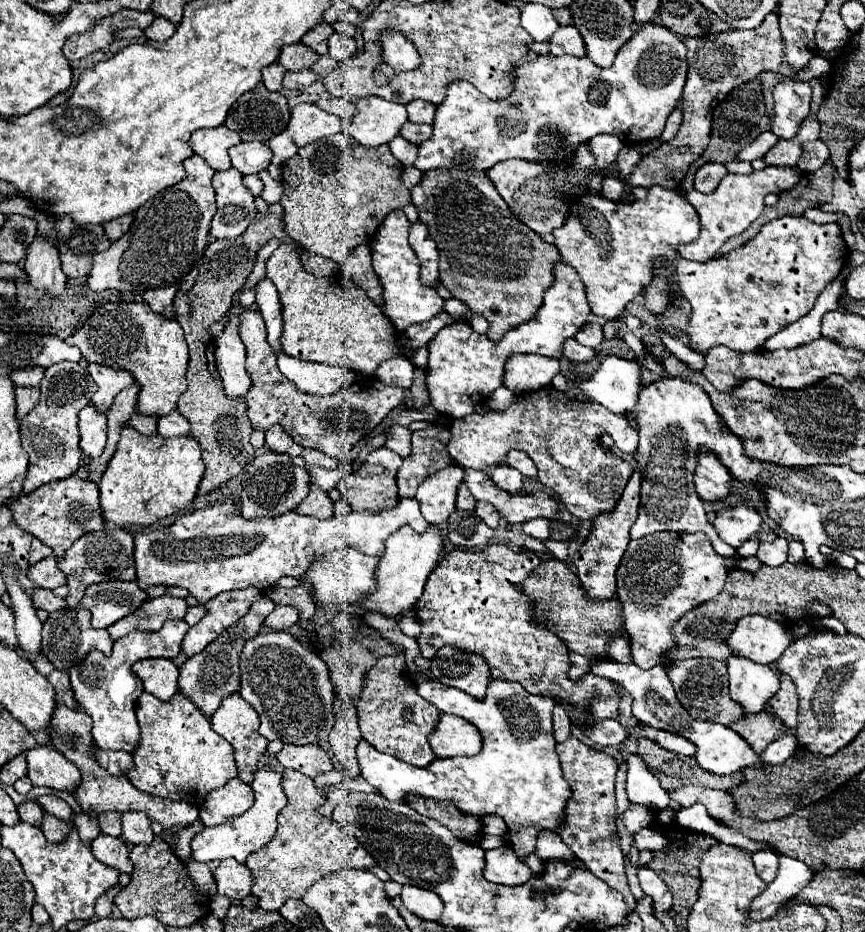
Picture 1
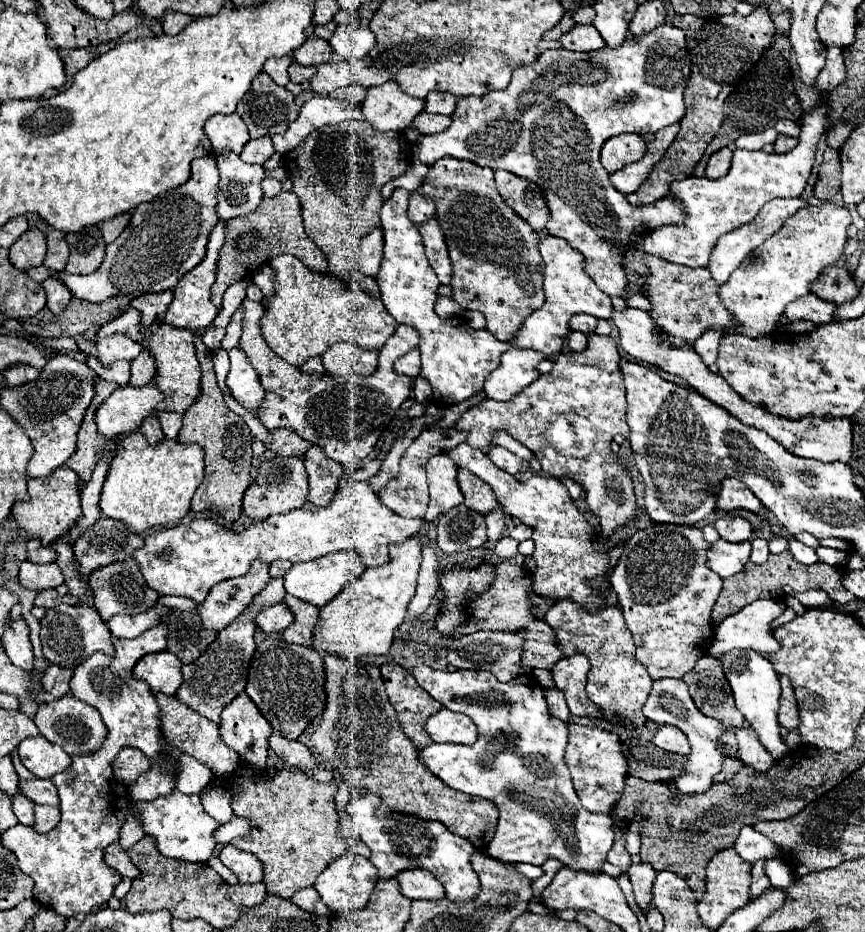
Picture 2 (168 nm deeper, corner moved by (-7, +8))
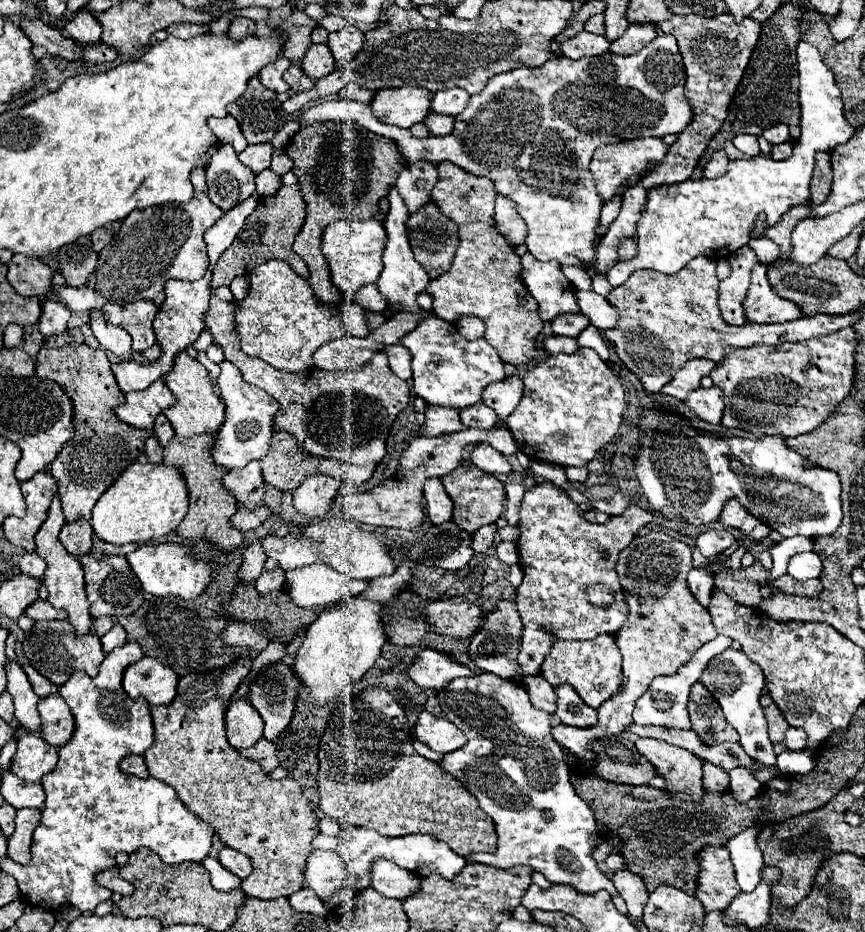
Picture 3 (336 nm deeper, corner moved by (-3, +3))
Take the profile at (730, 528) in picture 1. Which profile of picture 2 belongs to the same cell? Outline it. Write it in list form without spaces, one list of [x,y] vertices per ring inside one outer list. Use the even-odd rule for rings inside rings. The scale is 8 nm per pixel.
[[[724,514],[720,520],[714,522],[714,526],[716,526],[718,534],[728,542],[744,542],[744,540],[752,538],[752,526],[742,516]]]

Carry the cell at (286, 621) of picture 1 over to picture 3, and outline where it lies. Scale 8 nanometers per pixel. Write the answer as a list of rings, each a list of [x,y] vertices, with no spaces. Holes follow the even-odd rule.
[[[230,623],[220,633],[220,639],[230,647],[248,647],[254,651],[264,651],[268,645],[268,641],[264,641],[264,635],[256,629],[256,625]]]

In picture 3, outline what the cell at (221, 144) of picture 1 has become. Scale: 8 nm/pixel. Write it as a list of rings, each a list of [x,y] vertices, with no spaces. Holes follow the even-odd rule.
[[[230,115],[222,117],[222,119],[210,117],[208,119],[208,127],[218,137],[220,143],[230,143],[236,149],[236,153],[242,153],[242,149],[248,145],[246,139],[244,139],[244,135],[240,133],[240,127],[238,127],[236,119],[230,117]]]

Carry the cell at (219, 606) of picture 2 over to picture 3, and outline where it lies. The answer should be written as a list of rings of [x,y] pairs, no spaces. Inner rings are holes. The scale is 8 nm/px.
[[[254,537],[244,551],[244,561],[242,561],[242,567],[238,571],[238,579],[240,581],[256,581],[256,577],[264,569],[264,561],[266,561],[266,555],[264,555],[264,549],[260,545],[260,539]]]

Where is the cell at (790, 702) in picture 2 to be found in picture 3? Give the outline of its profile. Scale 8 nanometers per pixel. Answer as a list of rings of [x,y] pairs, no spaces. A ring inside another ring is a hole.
[[[762,693],[762,697],[760,697],[760,705],[762,705],[762,711],[764,711],[766,721],[768,721],[770,741],[772,741],[772,743],[784,741],[784,733],[786,733],[786,729],[788,729],[790,725],[784,721],[784,717],[782,717],[782,713],[776,709],[776,705],[772,705],[768,693]]]

